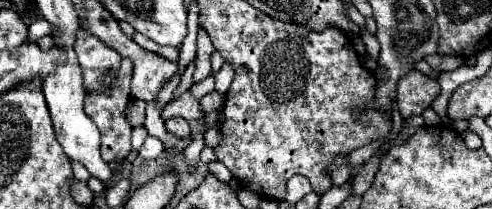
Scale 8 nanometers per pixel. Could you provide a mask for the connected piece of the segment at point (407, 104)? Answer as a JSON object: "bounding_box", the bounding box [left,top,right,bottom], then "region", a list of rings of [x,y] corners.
{"bounding_box":[397,70,441,120],"region":[[[413,70],[399,82],[397,88],[397,106],[401,116],[407,120],[409,116],[423,114],[433,104],[433,98],[437,98],[437,92],[441,92],[437,80]]]}

